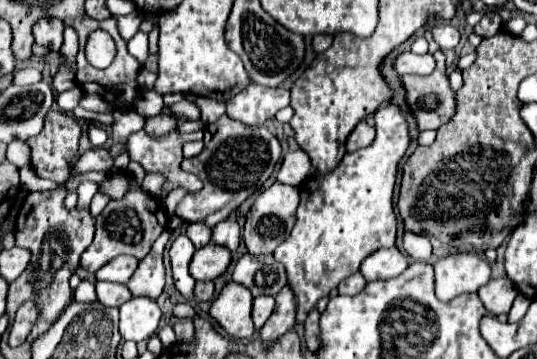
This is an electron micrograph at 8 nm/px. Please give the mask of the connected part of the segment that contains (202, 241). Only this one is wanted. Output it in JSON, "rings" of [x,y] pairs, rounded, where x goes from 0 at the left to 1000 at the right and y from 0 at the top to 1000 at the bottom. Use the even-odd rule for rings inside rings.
{"rings":[[[352,621],[348,627],[348,660],[363,682],[363,694],[374,694],[393,671],[393,638],[378,621]]]}

